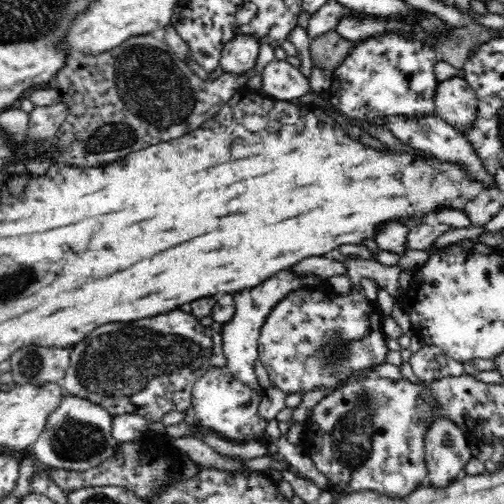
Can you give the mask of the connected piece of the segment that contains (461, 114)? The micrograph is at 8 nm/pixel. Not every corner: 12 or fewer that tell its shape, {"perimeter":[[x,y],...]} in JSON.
{"perimeter":[[465,78],[436,87],[435,113],[462,134],[478,118]]}

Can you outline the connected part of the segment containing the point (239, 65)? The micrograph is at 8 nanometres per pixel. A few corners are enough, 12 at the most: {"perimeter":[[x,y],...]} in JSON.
{"perimeter":[[236,34],[221,49],[225,72],[254,68],[260,43]]}

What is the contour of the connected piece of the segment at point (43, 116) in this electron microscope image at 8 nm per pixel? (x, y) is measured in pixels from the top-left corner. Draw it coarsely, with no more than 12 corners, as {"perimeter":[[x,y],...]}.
{"perimeter":[[64,102],[35,106],[29,135],[52,138],[68,116]]}

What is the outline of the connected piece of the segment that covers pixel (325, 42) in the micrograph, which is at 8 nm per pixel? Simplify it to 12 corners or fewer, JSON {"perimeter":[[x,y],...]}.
{"perimeter":[[338,31],[310,40],[312,67],[333,72],[363,40]]}

